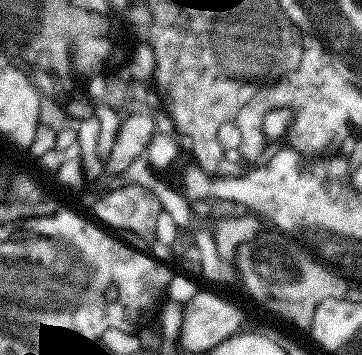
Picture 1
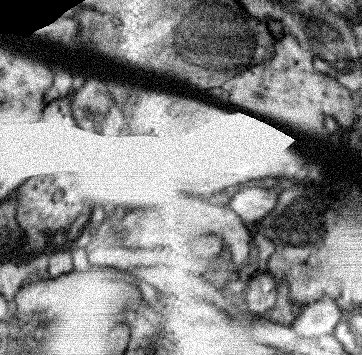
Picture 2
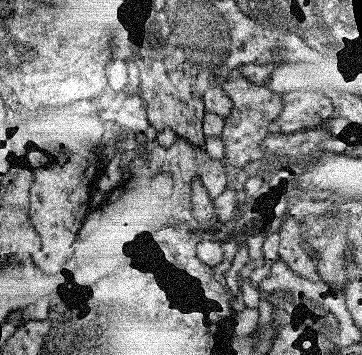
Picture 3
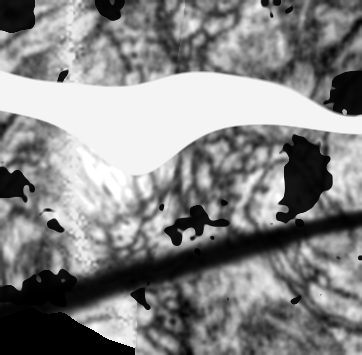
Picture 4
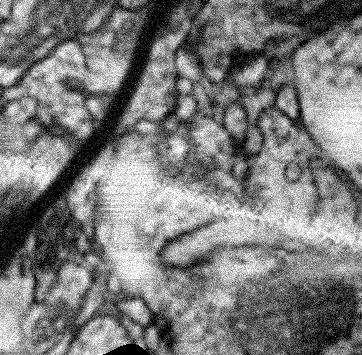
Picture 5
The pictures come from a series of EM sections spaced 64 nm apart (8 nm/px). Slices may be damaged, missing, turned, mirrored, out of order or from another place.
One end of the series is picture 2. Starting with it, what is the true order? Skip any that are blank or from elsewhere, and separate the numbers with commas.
2, 1, 5, 3, 4

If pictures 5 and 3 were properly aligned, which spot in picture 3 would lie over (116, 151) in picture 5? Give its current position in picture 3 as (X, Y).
(187, 170)

